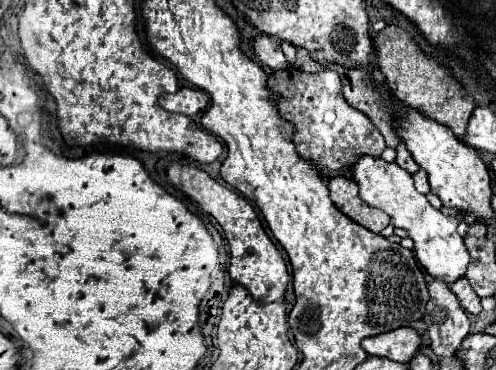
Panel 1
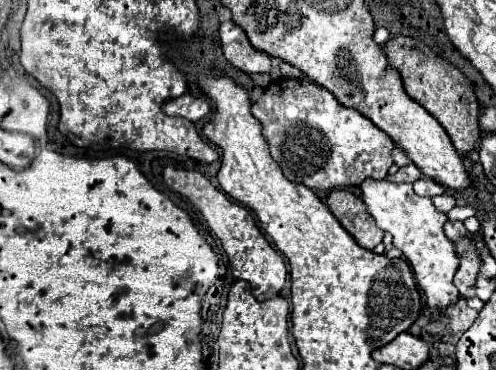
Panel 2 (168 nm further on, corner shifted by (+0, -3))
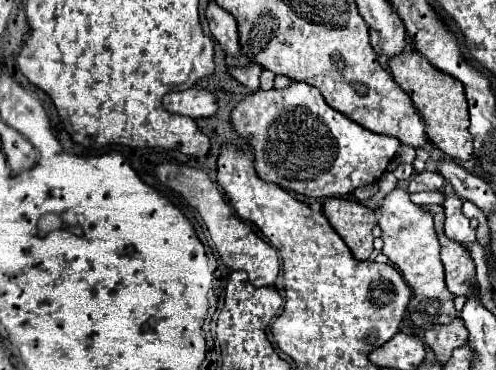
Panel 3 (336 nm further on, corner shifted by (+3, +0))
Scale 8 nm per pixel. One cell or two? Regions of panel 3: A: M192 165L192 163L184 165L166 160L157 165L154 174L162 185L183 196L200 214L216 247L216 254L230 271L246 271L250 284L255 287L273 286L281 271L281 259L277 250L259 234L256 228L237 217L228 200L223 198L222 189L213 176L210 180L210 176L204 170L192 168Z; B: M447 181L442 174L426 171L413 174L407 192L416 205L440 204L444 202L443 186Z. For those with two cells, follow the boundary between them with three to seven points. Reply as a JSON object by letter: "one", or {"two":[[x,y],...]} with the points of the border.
{"A":"one","B":{"two":[[441,191],[423,190],[409,193]]}}

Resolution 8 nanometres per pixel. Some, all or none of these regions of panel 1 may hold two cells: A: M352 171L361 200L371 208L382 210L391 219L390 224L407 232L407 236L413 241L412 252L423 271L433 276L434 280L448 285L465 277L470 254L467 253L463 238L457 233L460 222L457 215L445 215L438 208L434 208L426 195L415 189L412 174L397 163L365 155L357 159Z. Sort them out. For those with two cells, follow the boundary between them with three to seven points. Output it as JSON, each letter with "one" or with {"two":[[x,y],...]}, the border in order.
{"A":"one"}

